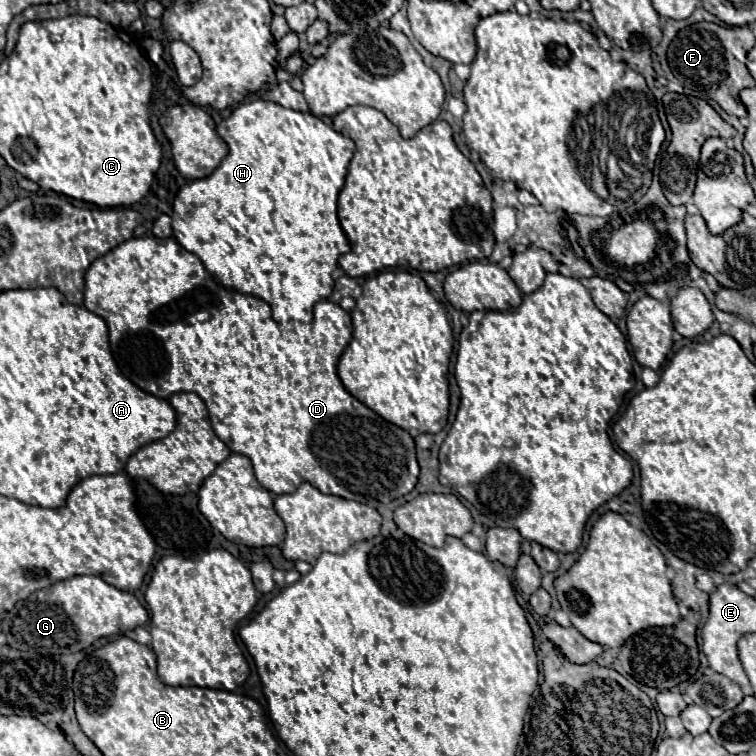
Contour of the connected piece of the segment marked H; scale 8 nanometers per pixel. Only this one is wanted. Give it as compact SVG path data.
M259 98L241 102L237 108L233 108L231 116L217 124L217 134L229 146L229 154L223 158L223 162L219 164L219 168L211 176L201 178L201 180L191 180L191 182L181 186L181 190L177 192L177 198L173 202L173 224L171 224L173 226L173 236L185 250L197 254L199 260L205 264L207 272L211 272L225 288L233 288L241 294L251 294L251 296L257 296L257 298L265 300L273 310L273 320L275 322L287 322L287 320L311 322L313 320L313 306L319 300L329 298L329 294L333 292L331 272L337 268L339 256L351 250L351 246L345 238L345 232L343 232L343 228L337 220L337 196L339 196L339 190L343 188L347 168L349 168L349 162L353 158L355 144L353 144L351 138L339 134L337 130L327 126L321 118L313 116L311 112L305 112L305 114L295 112L295 110L283 108L275 102L265 102L265 100L259 100Z

